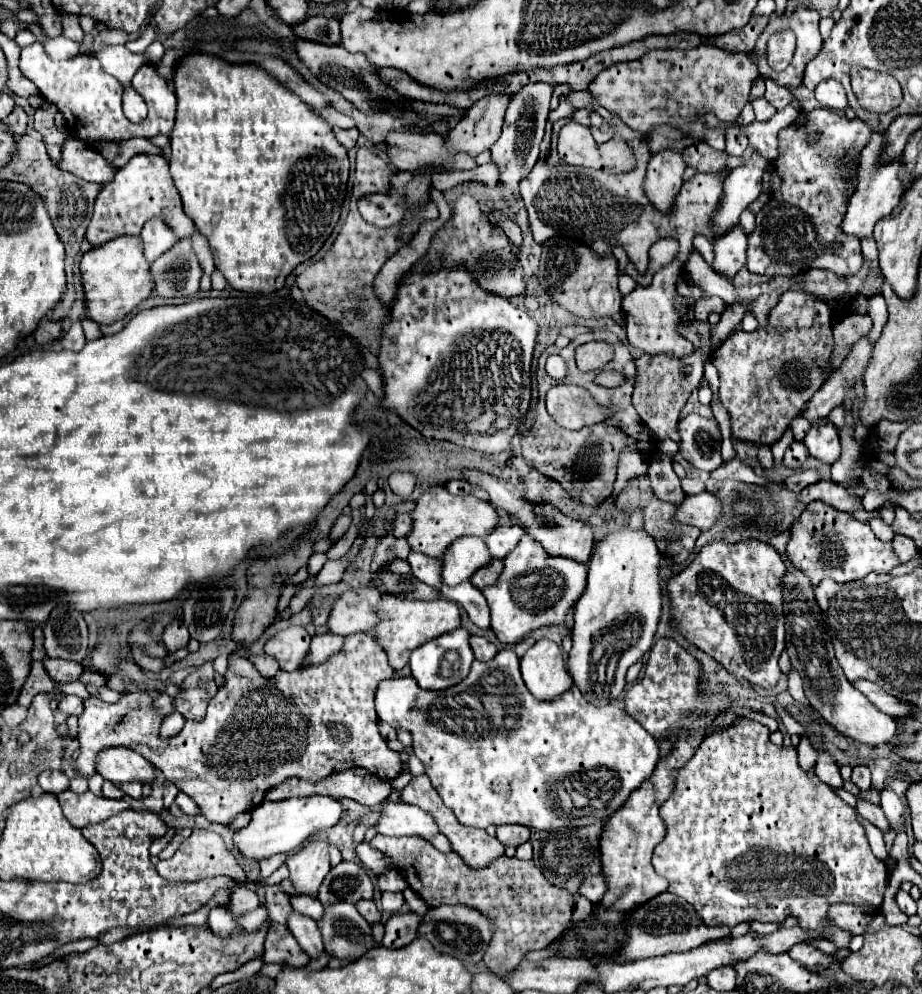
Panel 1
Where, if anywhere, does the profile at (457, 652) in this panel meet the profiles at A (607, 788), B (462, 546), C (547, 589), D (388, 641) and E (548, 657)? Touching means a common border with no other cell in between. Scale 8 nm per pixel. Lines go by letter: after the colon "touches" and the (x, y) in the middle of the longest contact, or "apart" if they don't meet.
A: touches (442, 689)
B: apart
C: apart
D: touches (431, 640)
E: apart

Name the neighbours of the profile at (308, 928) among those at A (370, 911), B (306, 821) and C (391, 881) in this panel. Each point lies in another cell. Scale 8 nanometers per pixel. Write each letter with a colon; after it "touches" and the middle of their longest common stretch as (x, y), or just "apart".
A: apart
B: apart
C: apart

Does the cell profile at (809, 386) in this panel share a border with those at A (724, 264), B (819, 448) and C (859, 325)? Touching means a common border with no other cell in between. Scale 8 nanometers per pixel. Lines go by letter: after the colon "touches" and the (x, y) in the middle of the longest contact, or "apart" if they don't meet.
A: apart
B: apart
C: touches (833, 341)

